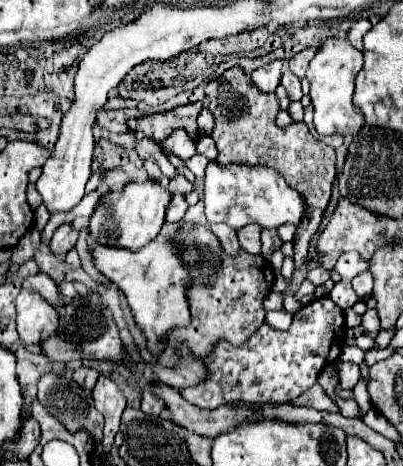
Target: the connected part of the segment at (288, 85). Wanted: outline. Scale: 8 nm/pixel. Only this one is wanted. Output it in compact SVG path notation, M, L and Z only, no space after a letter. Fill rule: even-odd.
M284 70L282 74L282 82L280 82L286 92L288 92L288 98L290 100L302 100L302 90L300 90L300 80L290 72L290 70Z

